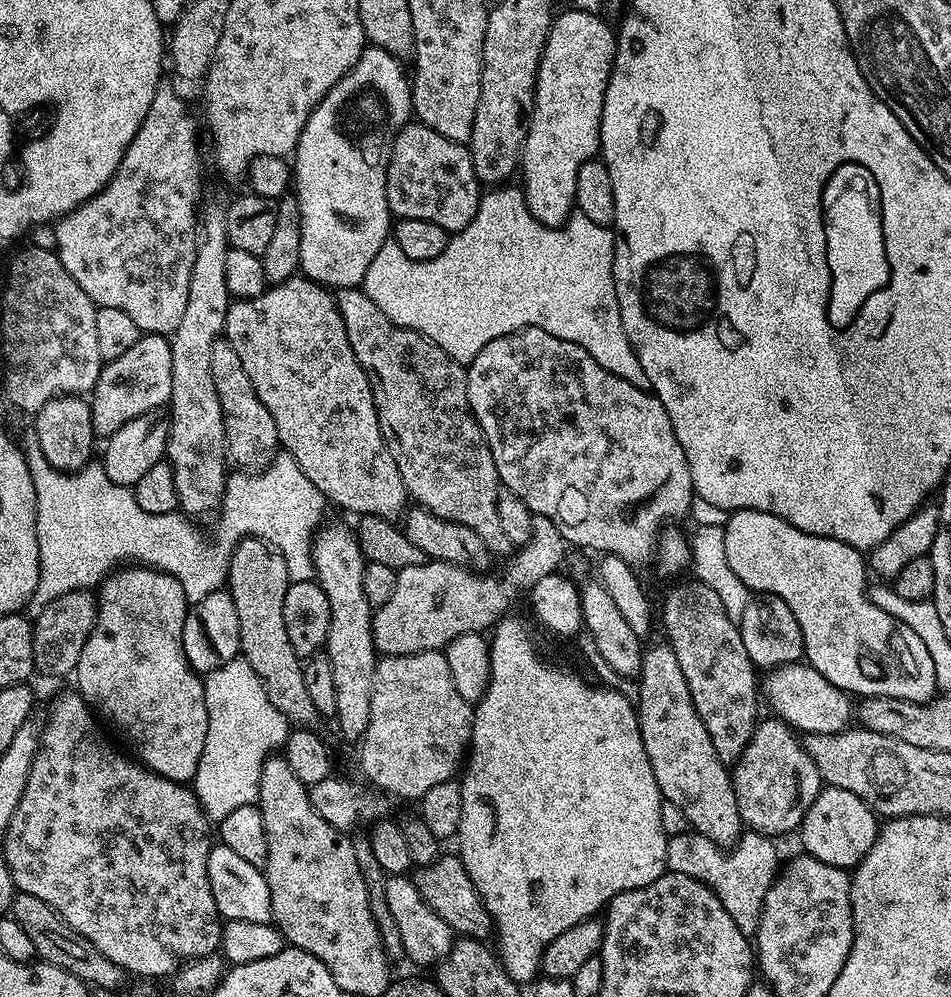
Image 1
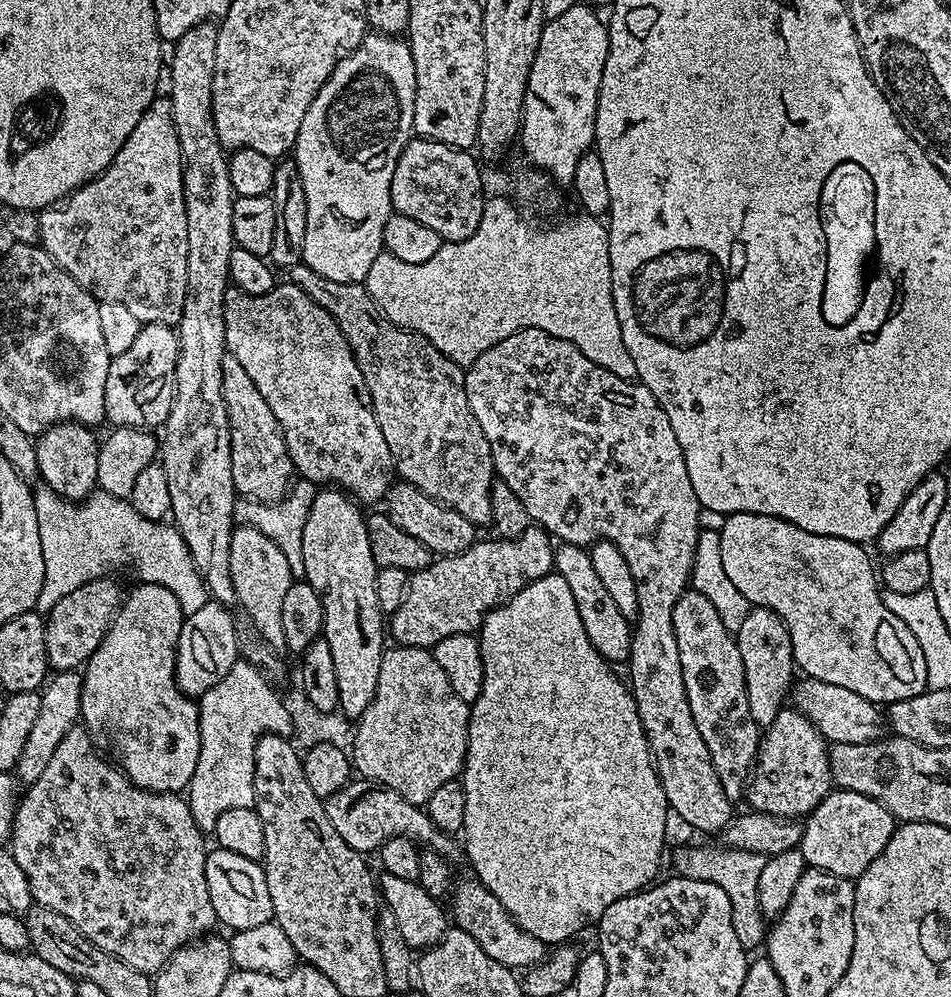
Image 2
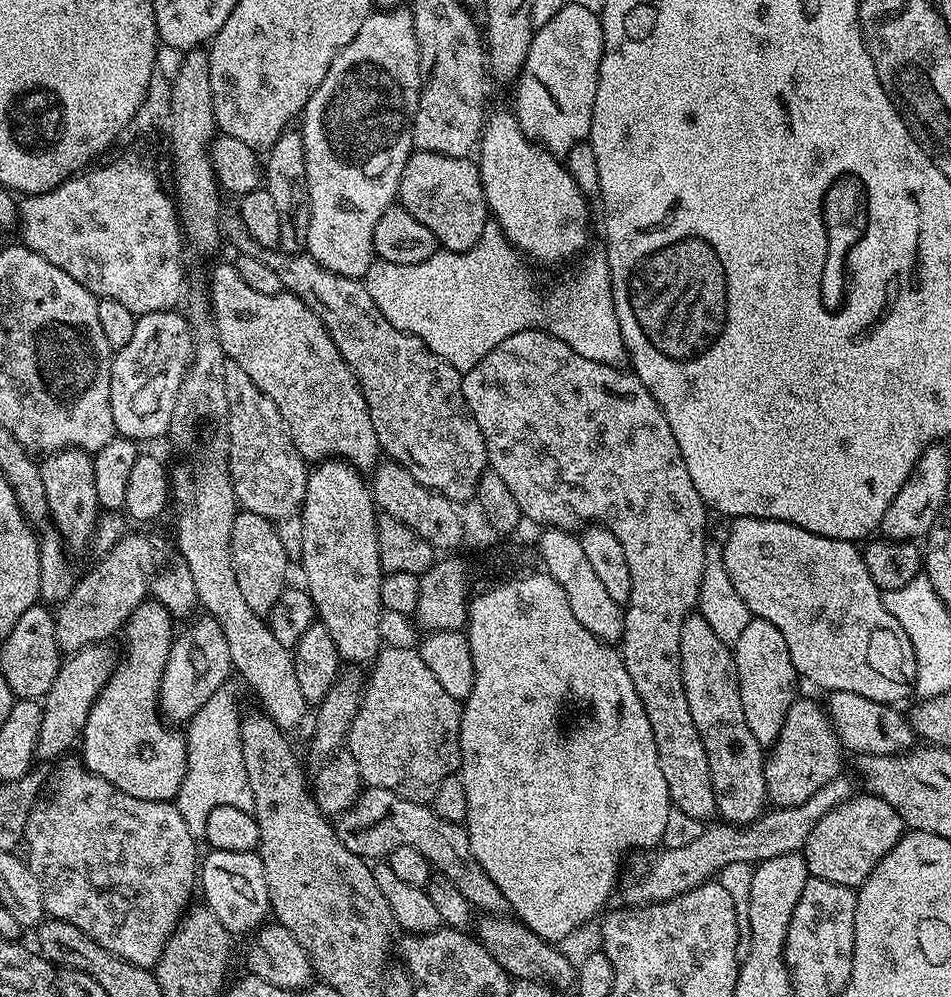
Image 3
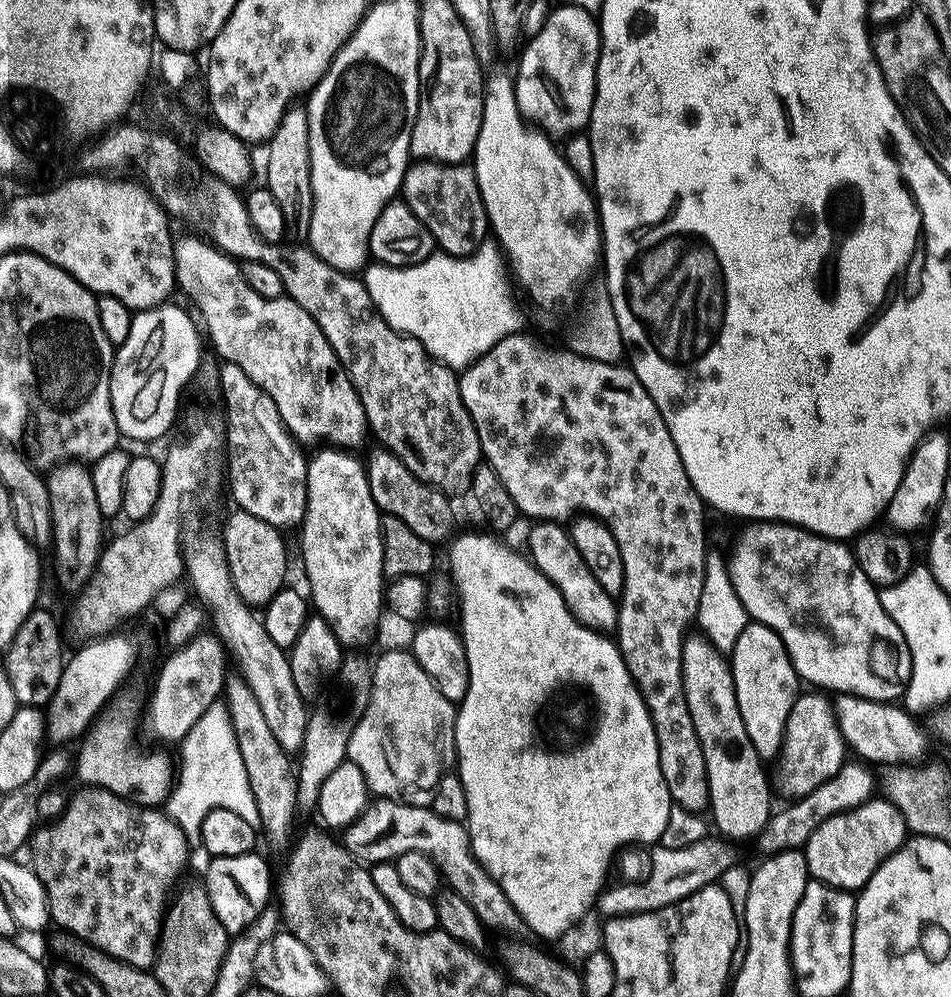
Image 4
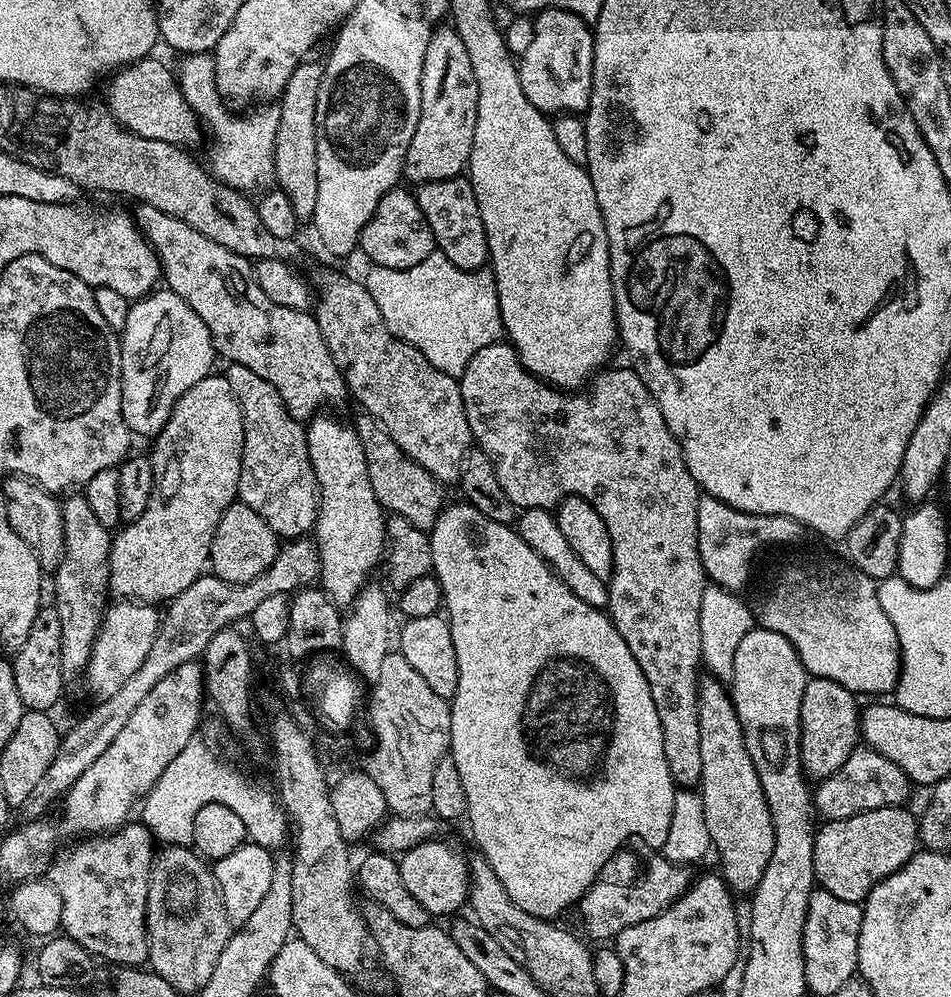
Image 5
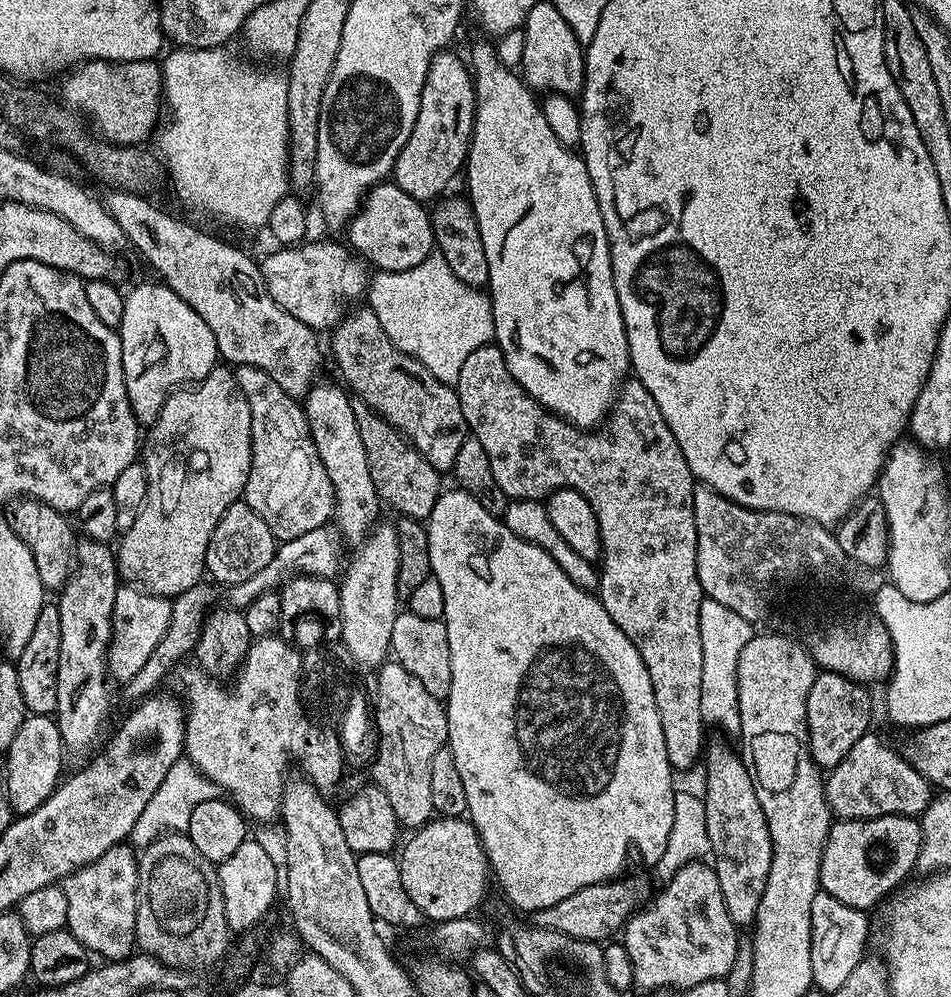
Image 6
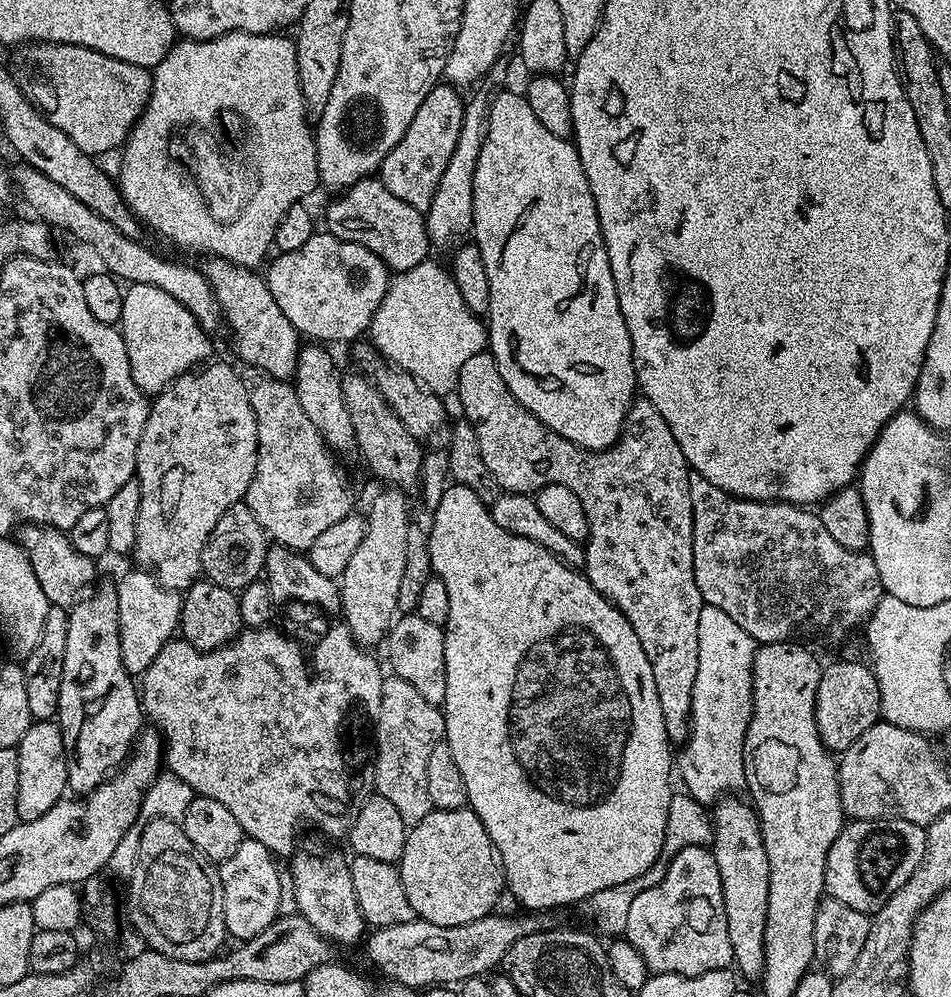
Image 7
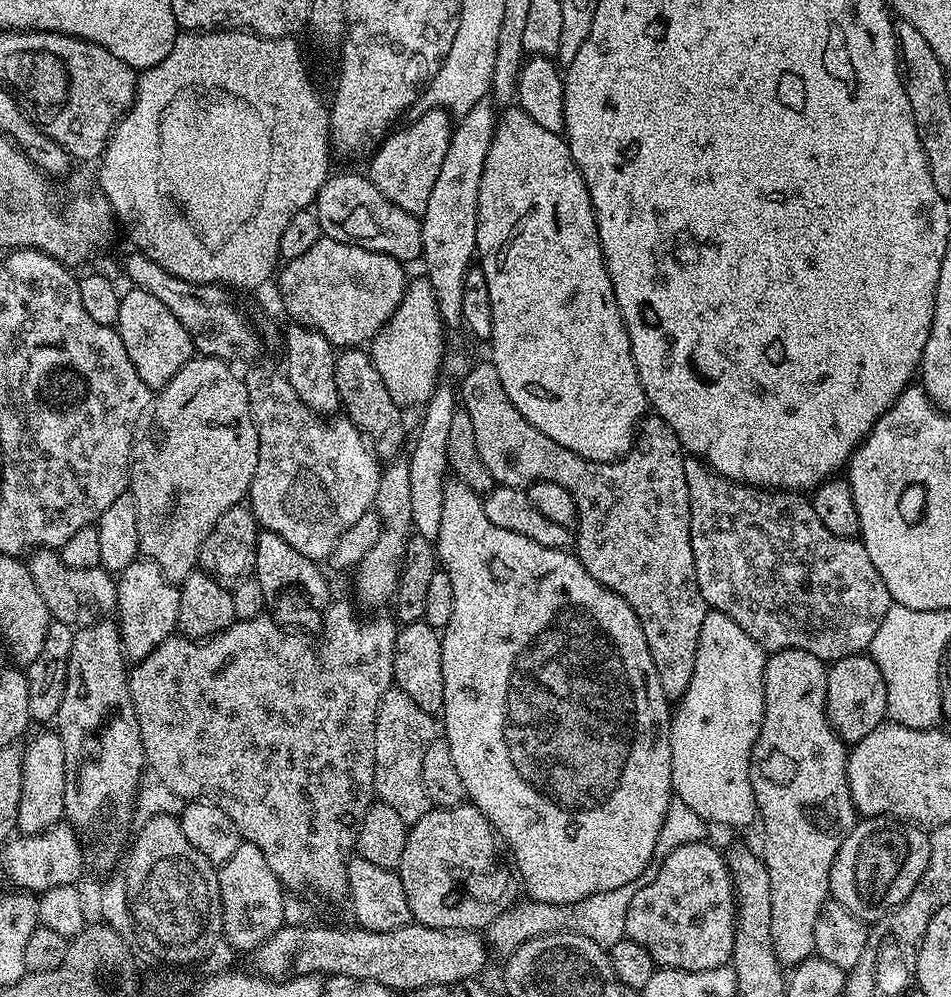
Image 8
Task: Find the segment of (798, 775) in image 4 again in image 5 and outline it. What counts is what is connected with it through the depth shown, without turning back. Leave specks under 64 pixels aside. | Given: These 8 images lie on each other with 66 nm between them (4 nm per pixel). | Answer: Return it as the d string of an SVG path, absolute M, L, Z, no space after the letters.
M813 676L802 694L802 714L800 715L800 758L805 773L813 781L824 780L850 758L857 748L860 734L861 705L856 705L857 693L846 690L830 678Z

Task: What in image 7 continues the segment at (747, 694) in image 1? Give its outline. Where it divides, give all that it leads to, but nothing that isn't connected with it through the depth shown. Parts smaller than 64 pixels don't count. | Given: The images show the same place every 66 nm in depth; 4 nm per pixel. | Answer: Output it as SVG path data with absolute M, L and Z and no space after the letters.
M724 798L715 805L714 827L710 851L718 862L718 874L722 878L722 902L726 910L726 934L730 934L734 968L741 977L759 981L764 975L764 939L766 938L766 918L770 902L770 878L768 877L768 859L766 846L762 842L760 820L751 803L744 804L740 798Z

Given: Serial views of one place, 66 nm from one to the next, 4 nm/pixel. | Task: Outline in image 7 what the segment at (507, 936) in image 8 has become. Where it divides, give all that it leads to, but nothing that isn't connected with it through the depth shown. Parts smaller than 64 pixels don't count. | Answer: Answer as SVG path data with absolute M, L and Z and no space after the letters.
M673 791L668 813L666 814L664 845L660 851L660 856L654 862L654 866L650 866L650 870L638 874L638 878L630 878L630 882L622 882L618 886L598 890L598 894L588 897L587 907L590 906L596 911L592 916L593 922L596 923L597 929L595 928L595 931L597 933L605 932L608 938L619 937L626 926L626 914L630 914L630 901L638 894L642 894L642 890L662 882L662 878L666 878L666 870L670 866L670 862L679 852L690 846L708 848L712 842L713 827L713 813L705 805L698 803L696 799L688 795L687 791Z

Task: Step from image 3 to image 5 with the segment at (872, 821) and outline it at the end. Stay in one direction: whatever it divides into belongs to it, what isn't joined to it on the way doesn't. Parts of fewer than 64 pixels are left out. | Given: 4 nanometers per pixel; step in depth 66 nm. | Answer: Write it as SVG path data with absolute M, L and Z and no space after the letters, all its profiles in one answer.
M907 807L879 808L862 814L854 814L854 818L829 820L815 829L814 835L814 874L815 883L823 891L834 894L834 898L842 898L846 902L860 904L874 890L880 880L894 874L908 859L918 851L918 820L907 812Z

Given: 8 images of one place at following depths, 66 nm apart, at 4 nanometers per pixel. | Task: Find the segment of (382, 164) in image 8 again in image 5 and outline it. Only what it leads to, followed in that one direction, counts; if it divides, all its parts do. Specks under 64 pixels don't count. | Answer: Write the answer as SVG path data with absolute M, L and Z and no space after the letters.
M440 26L433 31L422 62L420 89L420 117L418 126L414 126L414 138L410 138L410 146L406 150L402 173L405 181L413 180L416 186L461 175L467 169L470 150L474 146L478 82L474 82L470 54L466 54L466 46L462 46L462 38L458 38L455 28Z

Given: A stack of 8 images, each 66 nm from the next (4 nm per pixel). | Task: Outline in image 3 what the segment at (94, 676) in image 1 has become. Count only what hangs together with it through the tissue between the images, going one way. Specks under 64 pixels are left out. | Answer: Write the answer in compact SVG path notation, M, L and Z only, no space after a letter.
M155 598L143 600L134 610L134 614L130 614L127 624L122 629L124 661L121 664L119 661L115 665L110 678L104 683L104 689L98 694L98 698L86 718L86 726L82 733L82 745L84 744L82 763L84 767L89 772L98 774L98 778L106 778L106 782L110 782L110 786L122 790L122 794L130 794L130 798L142 798L150 802L175 801L188 765L188 741L185 733L167 728L167 726L172 726L162 719L159 705L162 674L166 670L166 662L170 658L174 639L172 624L174 625L174 617Z

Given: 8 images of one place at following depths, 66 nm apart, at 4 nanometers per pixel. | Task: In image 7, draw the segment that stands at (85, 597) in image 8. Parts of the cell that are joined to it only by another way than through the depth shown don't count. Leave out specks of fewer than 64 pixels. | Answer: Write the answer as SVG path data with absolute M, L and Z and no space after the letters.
M22 524L18 529L18 543L26 558L30 558L30 566L34 566L34 578L38 578L38 586L42 586L42 594L46 594L49 605L71 609L81 599L83 592L80 591L97 579L97 561L86 554L78 554L67 531L45 528L42 524Z

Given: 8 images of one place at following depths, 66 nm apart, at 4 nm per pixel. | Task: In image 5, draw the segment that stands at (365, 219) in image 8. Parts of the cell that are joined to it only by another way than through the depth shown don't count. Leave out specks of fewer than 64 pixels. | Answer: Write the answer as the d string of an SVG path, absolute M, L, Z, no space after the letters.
M397 186L378 202L370 222L366 222L362 230L358 248L372 259L371 263L377 268L409 268L418 266L422 258L431 254L436 243L426 218L422 218L422 210L418 210L415 195L403 186Z

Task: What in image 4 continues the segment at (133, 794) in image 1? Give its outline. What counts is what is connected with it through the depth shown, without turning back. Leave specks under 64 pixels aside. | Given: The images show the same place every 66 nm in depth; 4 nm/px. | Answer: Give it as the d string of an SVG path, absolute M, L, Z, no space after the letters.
M88 786L82 791L85 792L78 793L69 802L57 824L37 827L30 841L33 856L30 867L48 895L51 923L130 966L151 969L156 963L156 942L168 887L172 884L172 875L187 862L190 846L180 827L163 811L121 800L103 788Z

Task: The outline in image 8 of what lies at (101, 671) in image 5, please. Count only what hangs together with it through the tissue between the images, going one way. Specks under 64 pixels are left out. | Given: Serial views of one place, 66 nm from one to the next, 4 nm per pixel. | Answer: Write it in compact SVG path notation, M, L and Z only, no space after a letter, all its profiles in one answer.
M138 558L118 574L116 602L120 639L124 641L129 661L146 658L146 654L150 654L162 641L176 632L179 601L179 587L164 577L163 570L153 560Z

